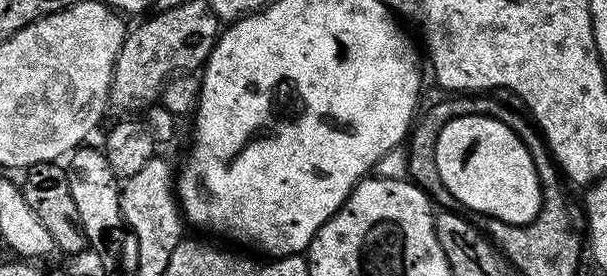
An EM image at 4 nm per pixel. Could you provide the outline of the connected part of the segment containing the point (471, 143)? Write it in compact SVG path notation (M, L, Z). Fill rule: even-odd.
M481 115L453 118L445 127L441 127L441 133L437 135L436 159L441 181L459 205L461 203L475 213L484 213L487 219L510 225L527 225L539 213L543 202L540 170L535 168L525 143L521 143L521 139L513 135L505 123Z

